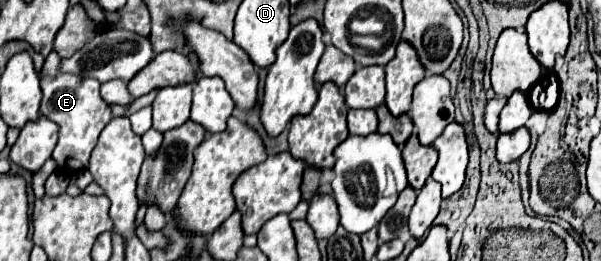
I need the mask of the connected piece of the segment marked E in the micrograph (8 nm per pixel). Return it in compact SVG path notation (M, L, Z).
M49 53L43 65L41 77L41 115L59 125L59 141L53 151L57 171L69 175L87 169L93 147L99 141L103 127L113 119L111 107L99 97L99 81L83 75L63 75L59 73L57 53Z

